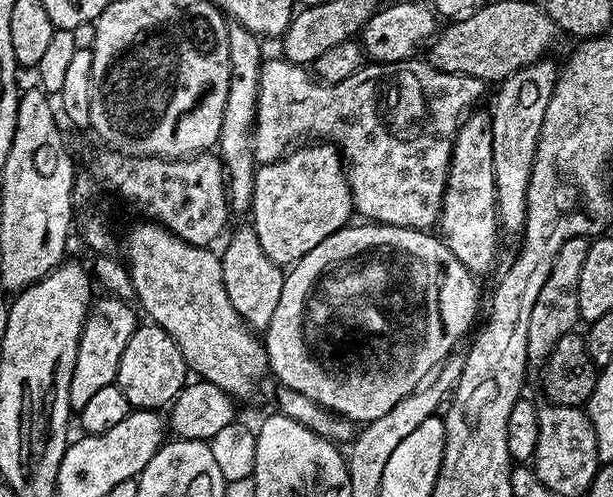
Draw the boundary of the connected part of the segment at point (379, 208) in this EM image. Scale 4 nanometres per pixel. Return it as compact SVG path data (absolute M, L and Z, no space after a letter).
M283 57L276 60L265 58L260 64L260 80L258 81L258 101L256 102L256 125L254 128L254 158L257 164L272 163L285 154L304 134L309 131L317 135L317 140L327 141L335 145L341 156L346 160L346 174L348 184L352 190L352 205L357 216L368 221L386 223L389 227L414 227L417 229L432 229L437 226L440 217L440 208L444 205L444 190L448 181L448 166L452 164L452 140L456 137L456 130L461 123L468 118L470 112L477 106L476 103L484 95L485 80L475 79L469 75L458 73L442 73L436 67L429 67L427 62L405 61L402 63L373 63L360 68L350 77L346 77L344 83L321 83L311 74L308 75L303 66L298 63L290 63Z

